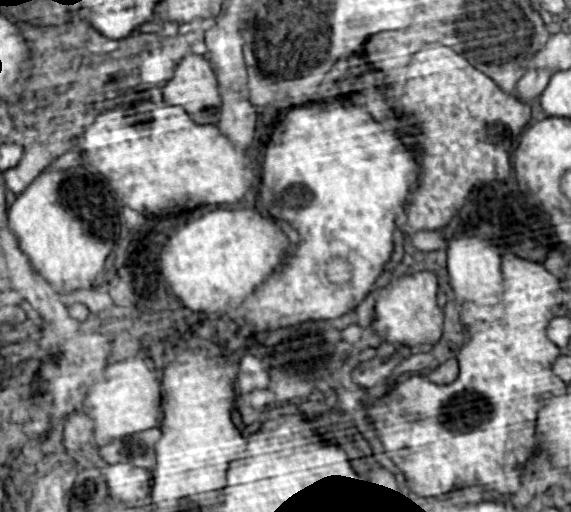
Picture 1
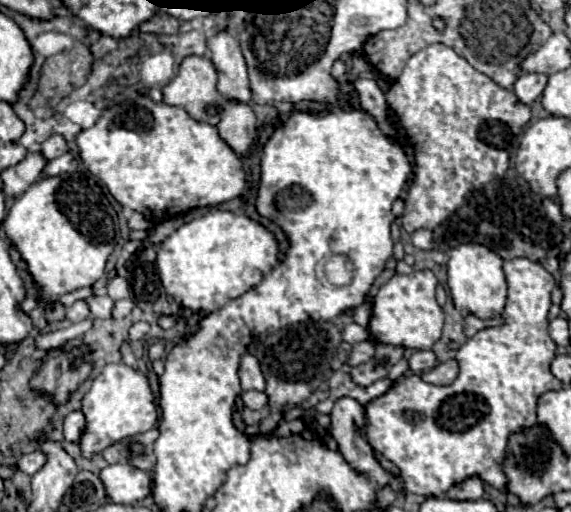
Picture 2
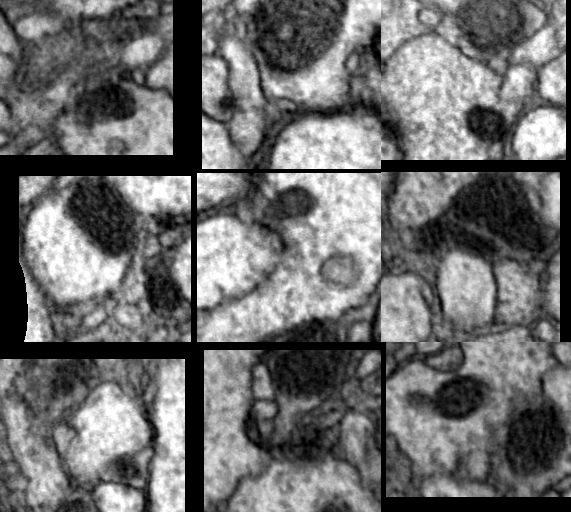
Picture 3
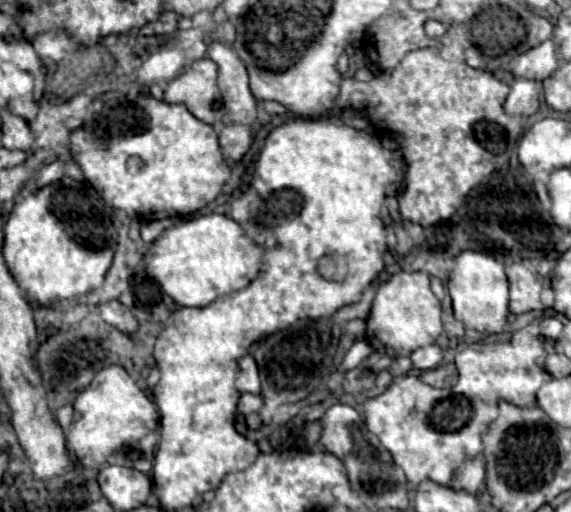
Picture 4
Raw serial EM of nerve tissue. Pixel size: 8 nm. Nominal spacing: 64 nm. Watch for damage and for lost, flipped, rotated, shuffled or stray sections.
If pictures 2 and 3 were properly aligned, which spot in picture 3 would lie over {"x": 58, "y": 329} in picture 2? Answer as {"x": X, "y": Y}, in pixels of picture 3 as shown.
{"x": 76, "y": 334}

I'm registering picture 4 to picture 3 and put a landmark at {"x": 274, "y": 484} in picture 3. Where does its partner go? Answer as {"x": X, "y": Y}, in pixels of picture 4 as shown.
{"x": 261, "y": 476}

